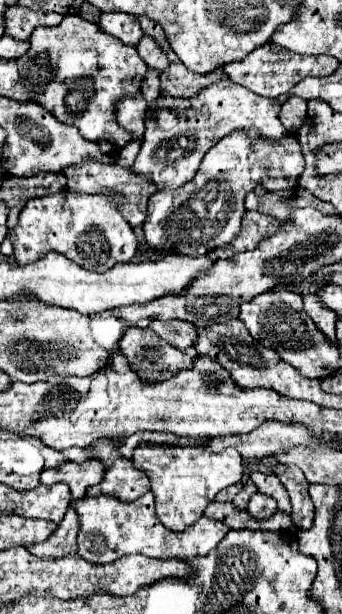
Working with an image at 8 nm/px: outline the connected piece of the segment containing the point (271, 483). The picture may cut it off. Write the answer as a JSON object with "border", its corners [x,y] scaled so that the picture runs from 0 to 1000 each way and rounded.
{"border":[[[734,770],[734,780],[740,780],[740,787],[751,790],[757,800],[792,806],[810,816],[810,822],[816,822],[822,832],[851,836],[851,819],[845,819],[839,800],[827,796],[822,783],[804,774],[792,774],[792,770]]]}

